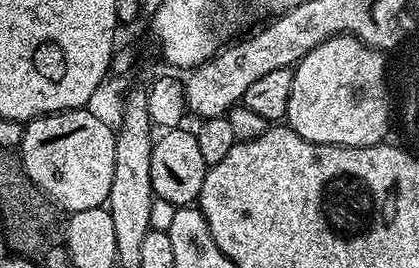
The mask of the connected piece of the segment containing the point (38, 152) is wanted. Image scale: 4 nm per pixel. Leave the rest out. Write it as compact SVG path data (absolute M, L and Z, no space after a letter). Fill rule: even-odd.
M90 108L67 109L63 113L47 113L44 117L35 117L32 121L26 122L23 127L23 141L19 144L17 153L23 162L23 170L29 175L29 179L38 189L47 196L52 205L58 207L64 214L70 215L77 211L89 211L107 205L107 197L113 187L113 167L115 166L115 135L116 130L111 129L95 113L90 113Z

